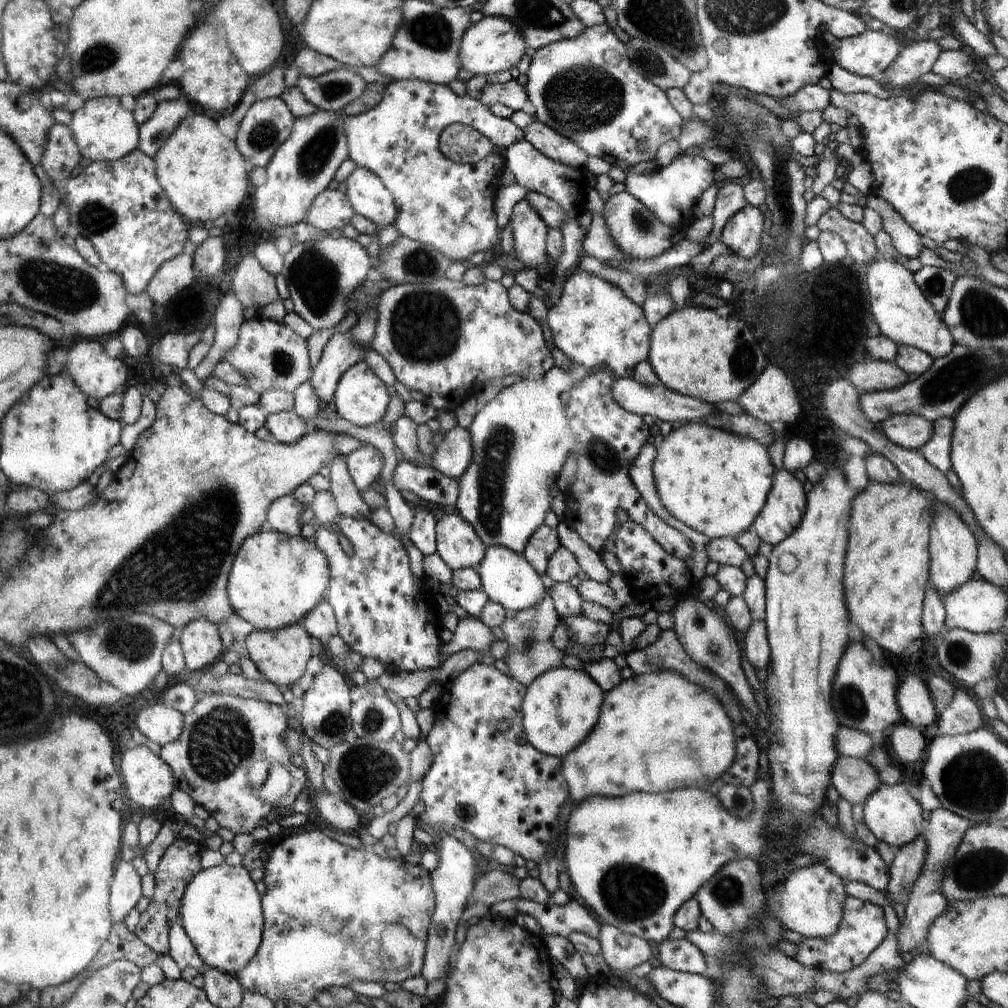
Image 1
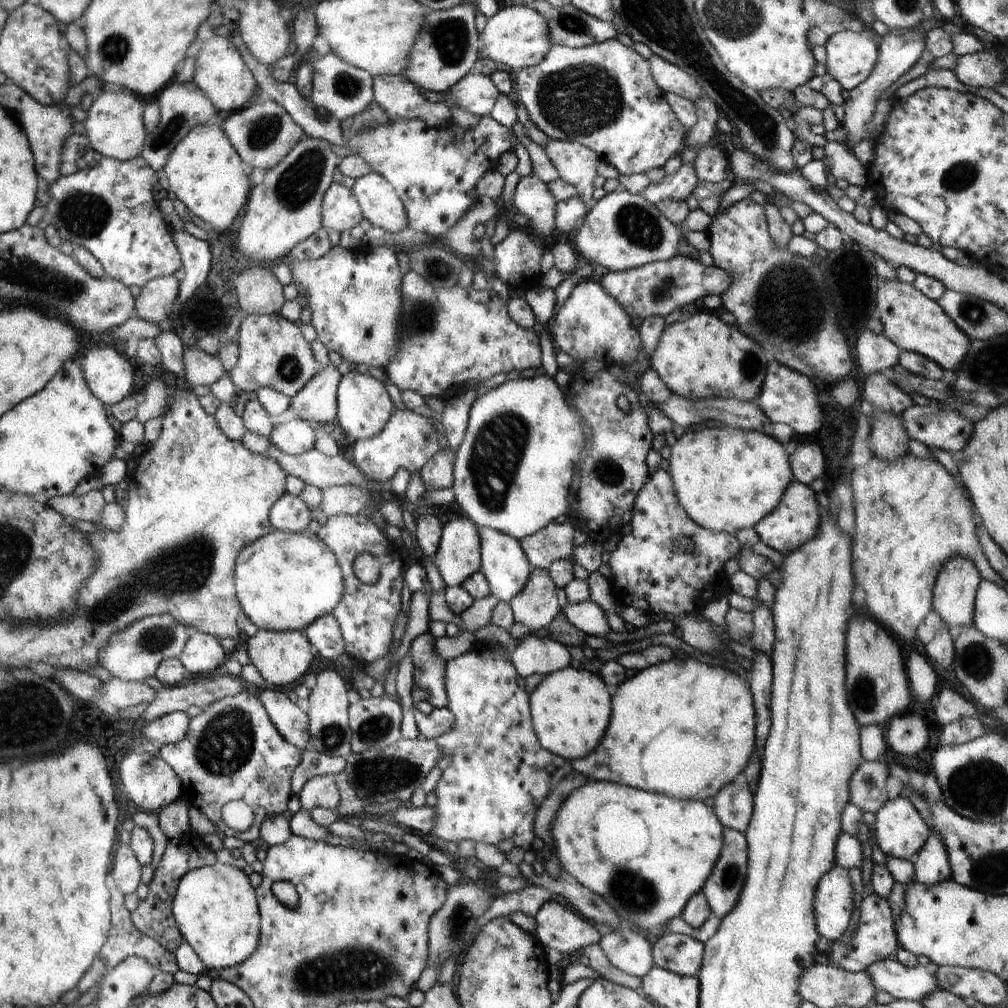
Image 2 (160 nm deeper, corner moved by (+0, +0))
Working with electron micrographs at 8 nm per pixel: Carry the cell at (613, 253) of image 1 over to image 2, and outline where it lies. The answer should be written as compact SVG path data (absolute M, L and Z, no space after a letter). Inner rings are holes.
M550 139L542 147L558 170L560 178L576 188L577 194L589 209L595 202L592 181L596 178L596 168L601 162L598 154L591 148L572 141Z

